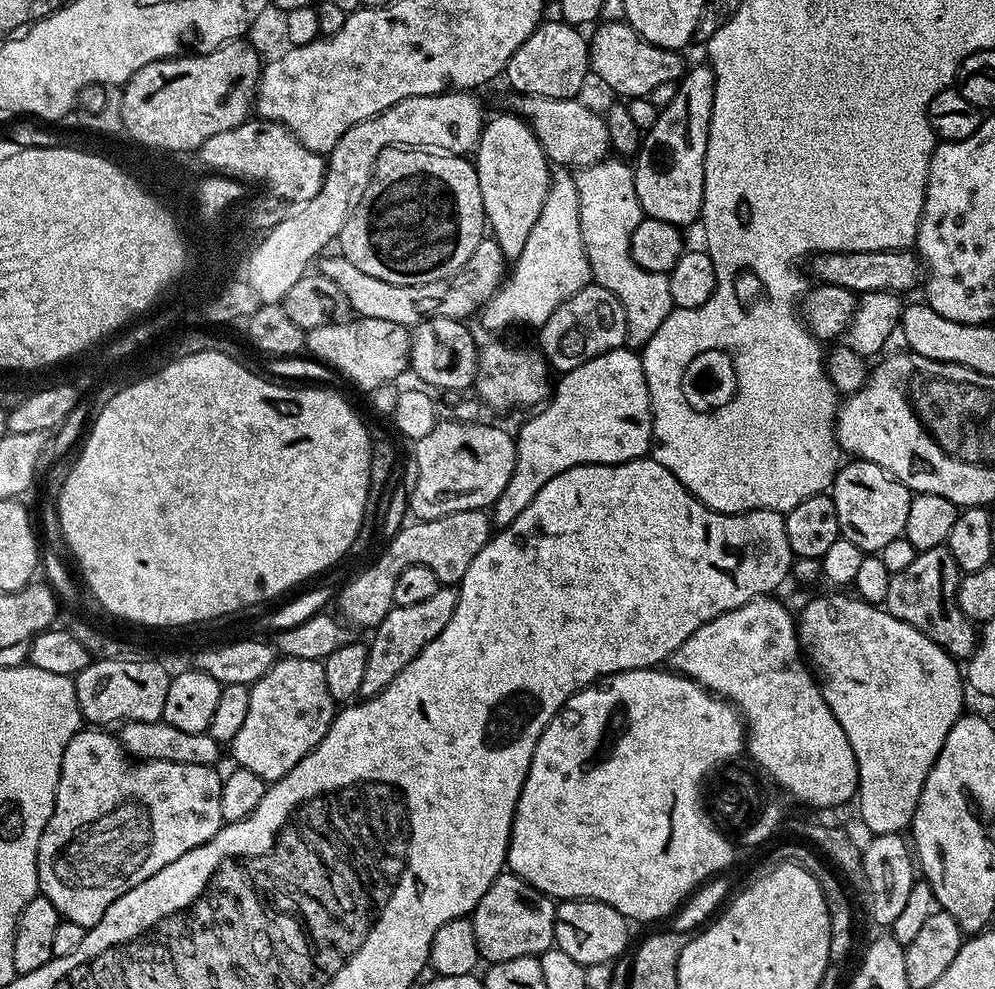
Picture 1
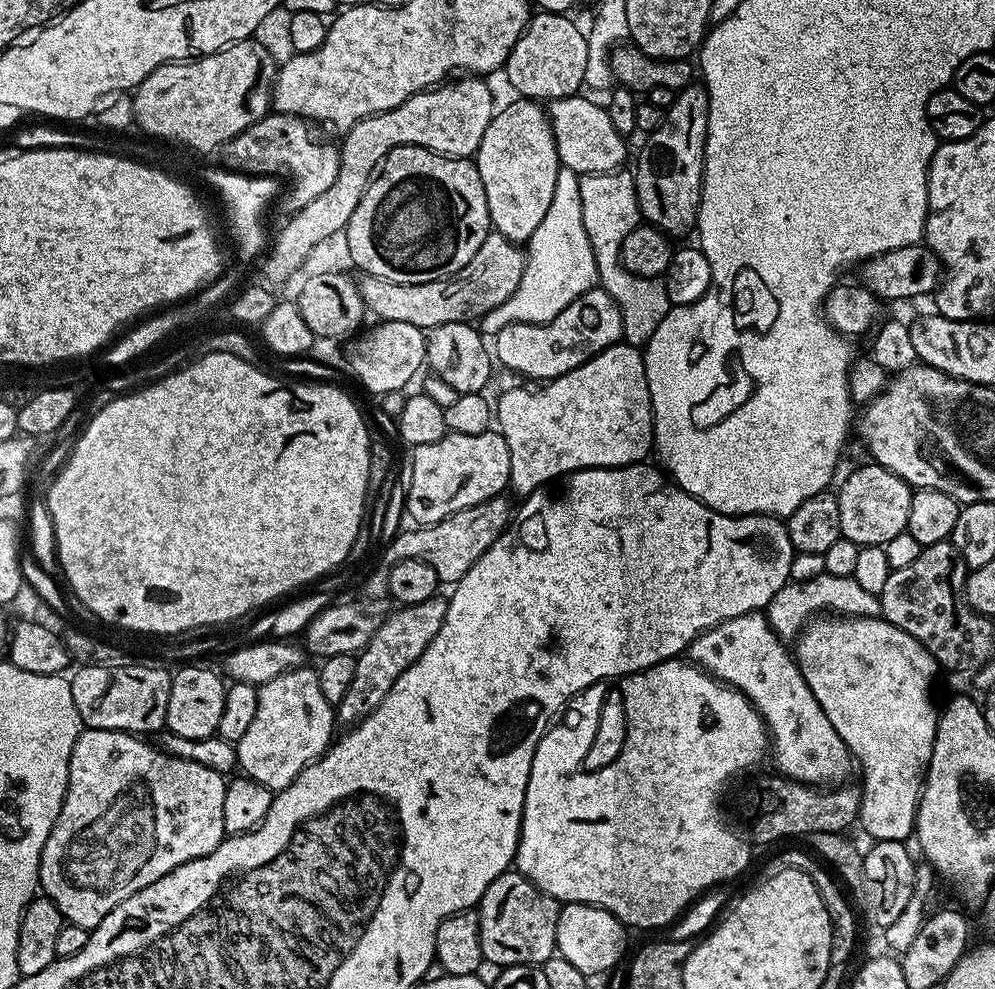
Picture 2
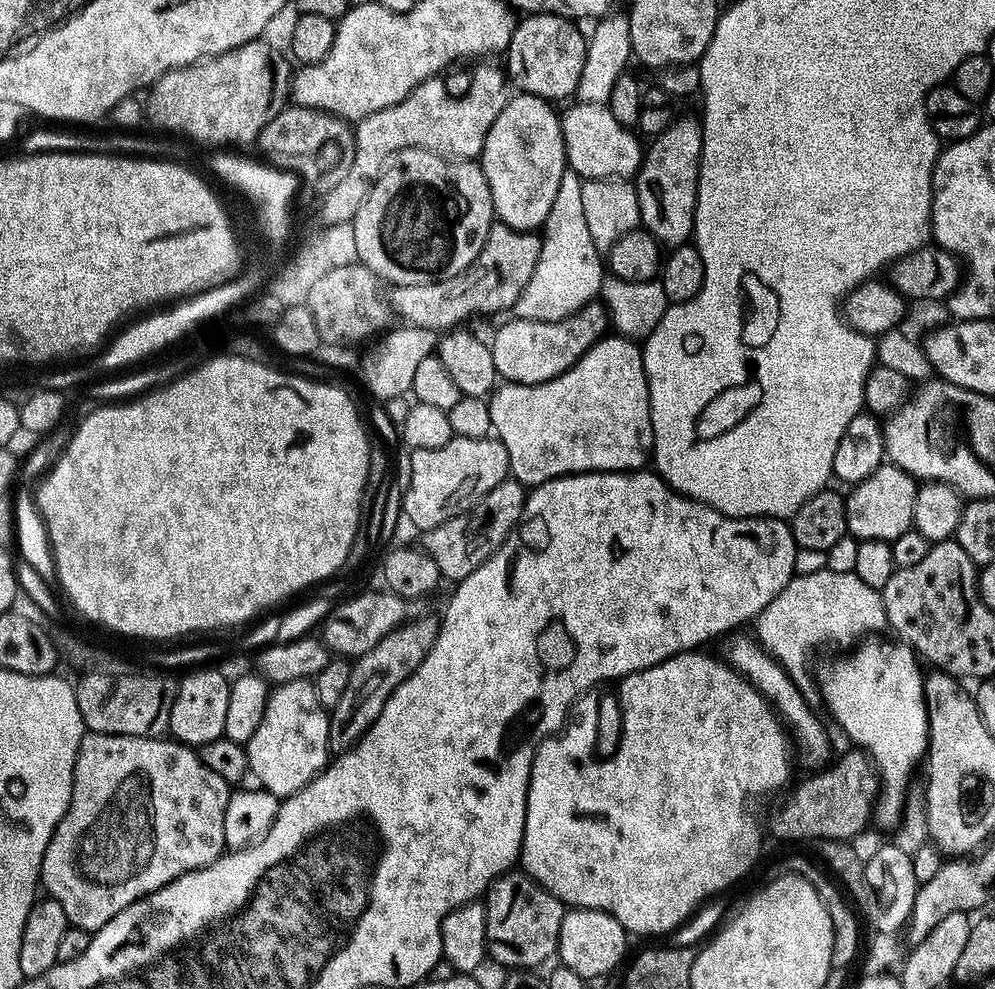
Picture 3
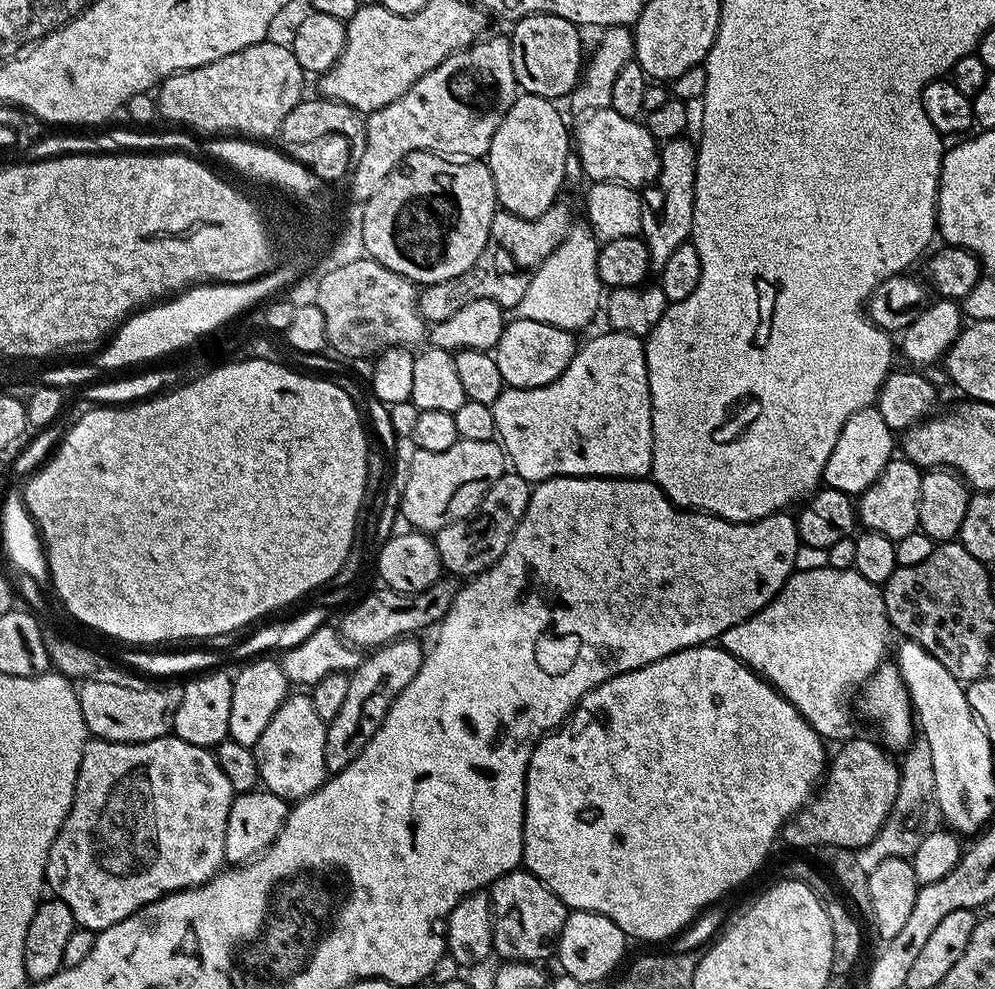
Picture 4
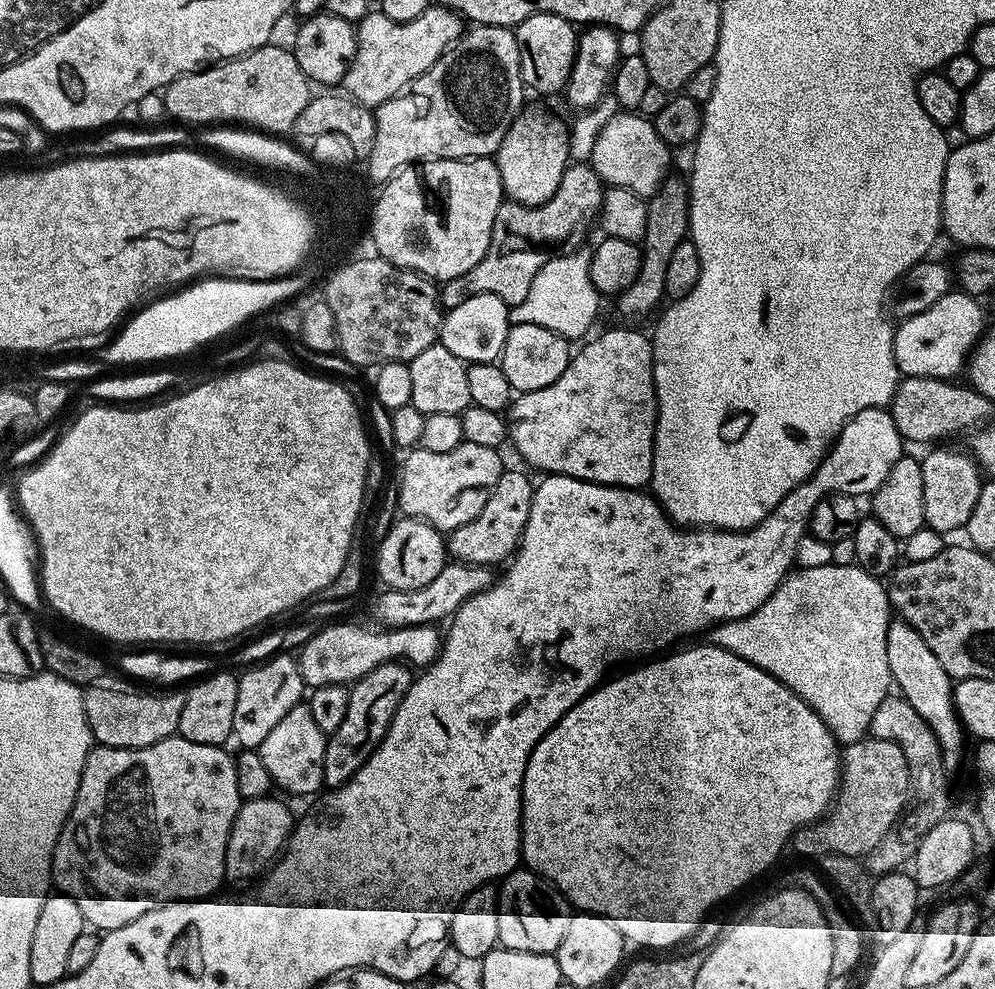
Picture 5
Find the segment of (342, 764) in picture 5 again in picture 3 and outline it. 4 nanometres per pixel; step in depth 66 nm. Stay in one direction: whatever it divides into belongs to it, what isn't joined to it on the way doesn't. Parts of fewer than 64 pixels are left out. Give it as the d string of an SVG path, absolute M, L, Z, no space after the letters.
M425 614L416 620L407 620L402 626L398 626L374 650L366 650L366 654L355 657L350 674L350 683L346 685L346 690L342 693L342 699L338 701L338 706L330 710L328 718L328 746L333 753L349 752L355 748L356 743L370 730L370 726L382 714L382 706L422 666L426 654L436 641L436 635L440 629L440 621L432 614Z

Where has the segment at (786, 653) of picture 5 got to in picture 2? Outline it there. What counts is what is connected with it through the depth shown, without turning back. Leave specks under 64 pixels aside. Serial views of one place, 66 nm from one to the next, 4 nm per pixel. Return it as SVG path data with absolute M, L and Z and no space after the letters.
M818 572L818 575L808 580L792 580L784 584L782 590L774 594L766 609L772 628L782 638L795 637L806 621L825 612L845 616L880 616L880 600L859 586L852 576Z

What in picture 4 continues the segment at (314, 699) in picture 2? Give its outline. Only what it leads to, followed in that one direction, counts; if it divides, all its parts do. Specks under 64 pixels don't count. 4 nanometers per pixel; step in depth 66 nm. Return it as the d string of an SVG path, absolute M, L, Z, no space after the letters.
M289 694L282 706L278 706L274 718L270 718L266 730L262 730L262 738L258 738L254 749L260 784L289 802L314 794L330 775L326 766L327 733L328 725L318 718L311 695Z

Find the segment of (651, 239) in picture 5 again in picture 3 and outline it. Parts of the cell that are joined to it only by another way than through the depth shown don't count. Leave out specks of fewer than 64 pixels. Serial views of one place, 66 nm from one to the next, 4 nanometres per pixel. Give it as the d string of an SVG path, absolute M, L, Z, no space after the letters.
M677 115L671 126L662 130L662 134L649 143L652 144L649 148L647 145L640 161L640 170L634 177L641 225L644 231L653 236L665 249L679 248L681 244L687 244L693 239L696 226L696 191L700 177L700 155L703 141L704 129L697 117L695 120L692 116Z

